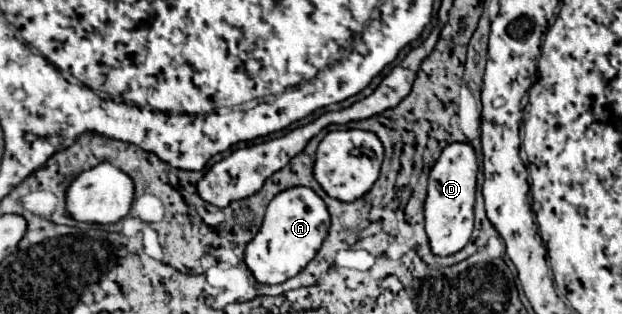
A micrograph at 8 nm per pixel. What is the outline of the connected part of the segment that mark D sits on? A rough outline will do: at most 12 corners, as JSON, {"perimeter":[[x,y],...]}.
{"perimeter":[[449,144],[429,174],[425,230],[433,254],[473,232],[477,158]]}

